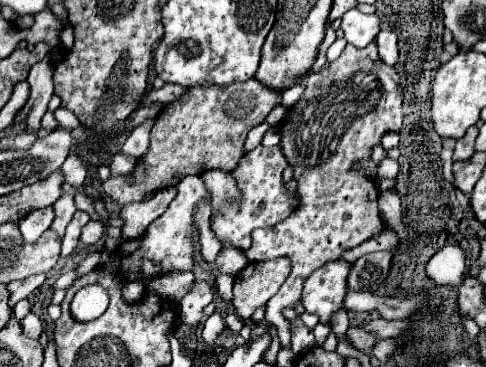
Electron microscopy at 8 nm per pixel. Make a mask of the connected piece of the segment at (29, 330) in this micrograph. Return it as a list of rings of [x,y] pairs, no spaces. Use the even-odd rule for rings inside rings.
[[[32,311],[22,319],[22,327],[24,327],[24,335],[32,337],[32,339],[38,339],[44,331],[44,325],[42,325],[42,319],[38,315],[34,315]]]

